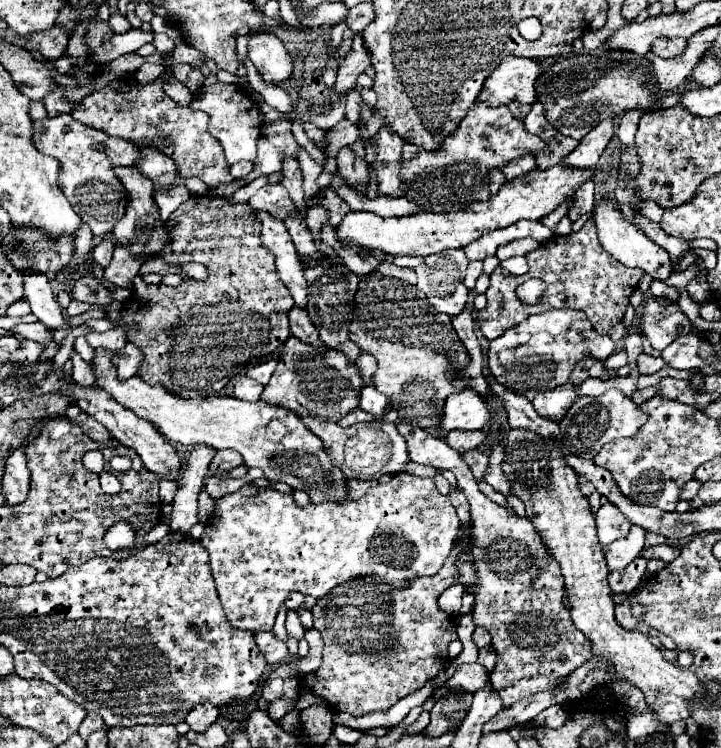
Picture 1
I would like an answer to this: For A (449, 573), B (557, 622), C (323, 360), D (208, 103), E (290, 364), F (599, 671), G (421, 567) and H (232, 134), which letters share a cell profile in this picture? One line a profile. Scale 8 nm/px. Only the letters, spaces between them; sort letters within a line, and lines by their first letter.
A
B
C E
D H
F
G

